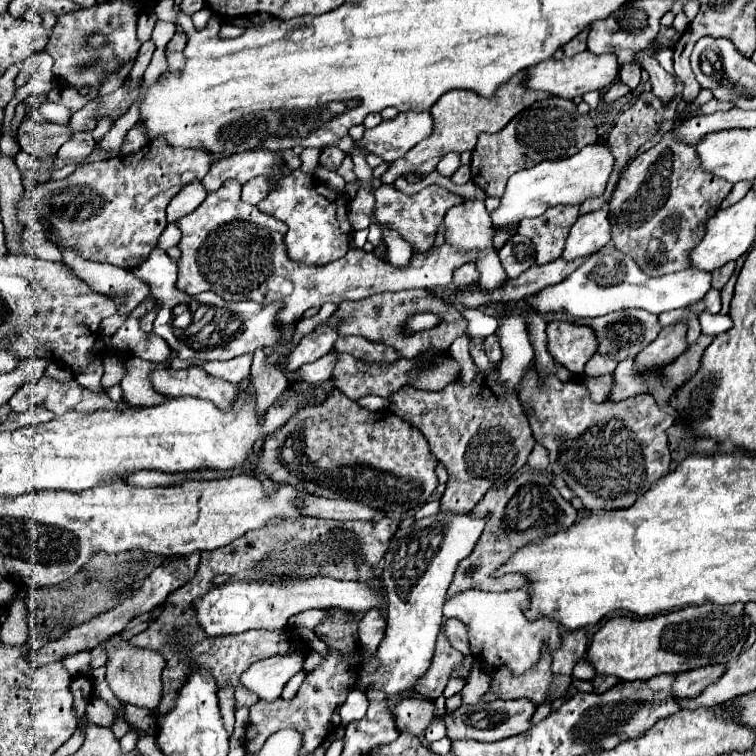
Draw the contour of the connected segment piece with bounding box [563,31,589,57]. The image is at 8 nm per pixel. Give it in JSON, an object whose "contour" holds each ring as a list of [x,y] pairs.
{"contour":[[[583,31],[583,33],[579,33],[577,37],[573,37],[573,39],[563,47],[563,53],[565,53],[567,57],[573,57],[573,55],[585,51],[585,49],[587,49],[587,35],[589,35],[589,31]]]}

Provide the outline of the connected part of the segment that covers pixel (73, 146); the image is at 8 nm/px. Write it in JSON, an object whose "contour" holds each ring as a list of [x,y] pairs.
{"contour":[[[89,131],[73,133],[71,141],[63,143],[57,151],[57,159],[85,159],[95,147],[95,141]]]}

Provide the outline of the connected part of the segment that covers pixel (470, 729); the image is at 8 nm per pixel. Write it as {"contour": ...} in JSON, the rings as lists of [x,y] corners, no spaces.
{"contour":[[[523,699],[479,701],[475,705],[461,703],[461,707],[457,707],[453,713],[447,713],[447,709],[445,709],[443,723],[447,727],[447,737],[451,741],[457,741],[457,739],[499,741],[499,739],[507,739],[507,737],[513,737],[513,735],[519,735],[519,733],[527,731],[533,711],[535,711],[535,707],[531,705],[531,701],[523,701]]]}

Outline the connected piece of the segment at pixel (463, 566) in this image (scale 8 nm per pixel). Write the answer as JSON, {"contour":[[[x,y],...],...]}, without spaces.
{"contour":[[[527,471],[511,479],[501,489],[489,489],[483,499],[473,507],[471,517],[489,517],[487,525],[475,543],[473,551],[459,563],[455,577],[449,585],[449,593],[459,593],[463,589],[483,589],[483,591],[509,591],[509,589],[527,589],[527,577],[523,573],[507,573],[495,577],[499,565],[509,561],[515,551],[527,543],[535,543],[543,537],[555,535],[559,529],[567,529],[577,523],[575,507],[561,497],[555,489],[551,477]]]}

